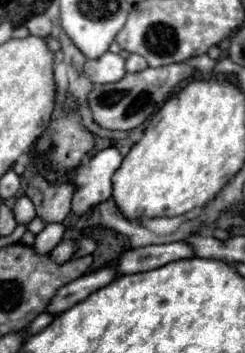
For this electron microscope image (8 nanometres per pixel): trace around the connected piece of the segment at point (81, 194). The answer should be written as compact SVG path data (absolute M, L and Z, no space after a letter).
M116 147L98 151L88 163L78 167L70 181L76 185L72 211L76 215L86 213L94 205L110 199L112 195L112 175L120 167L122 155Z

